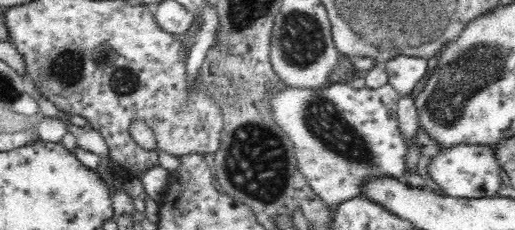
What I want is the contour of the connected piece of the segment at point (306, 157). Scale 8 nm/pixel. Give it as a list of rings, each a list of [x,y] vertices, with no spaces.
[[[347,83],[326,84],[316,91],[311,89],[285,87],[281,91],[266,93],[266,101],[278,127],[290,135],[294,143],[294,153],[300,164],[300,171],[308,180],[318,197],[330,208],[338,208],[340,203],[362,195],[362,183],[368,178],[403,176],[404,153],[402,135],[399,135],[397,119],[397,91],[388,83],[382,89],[352,89]]]

